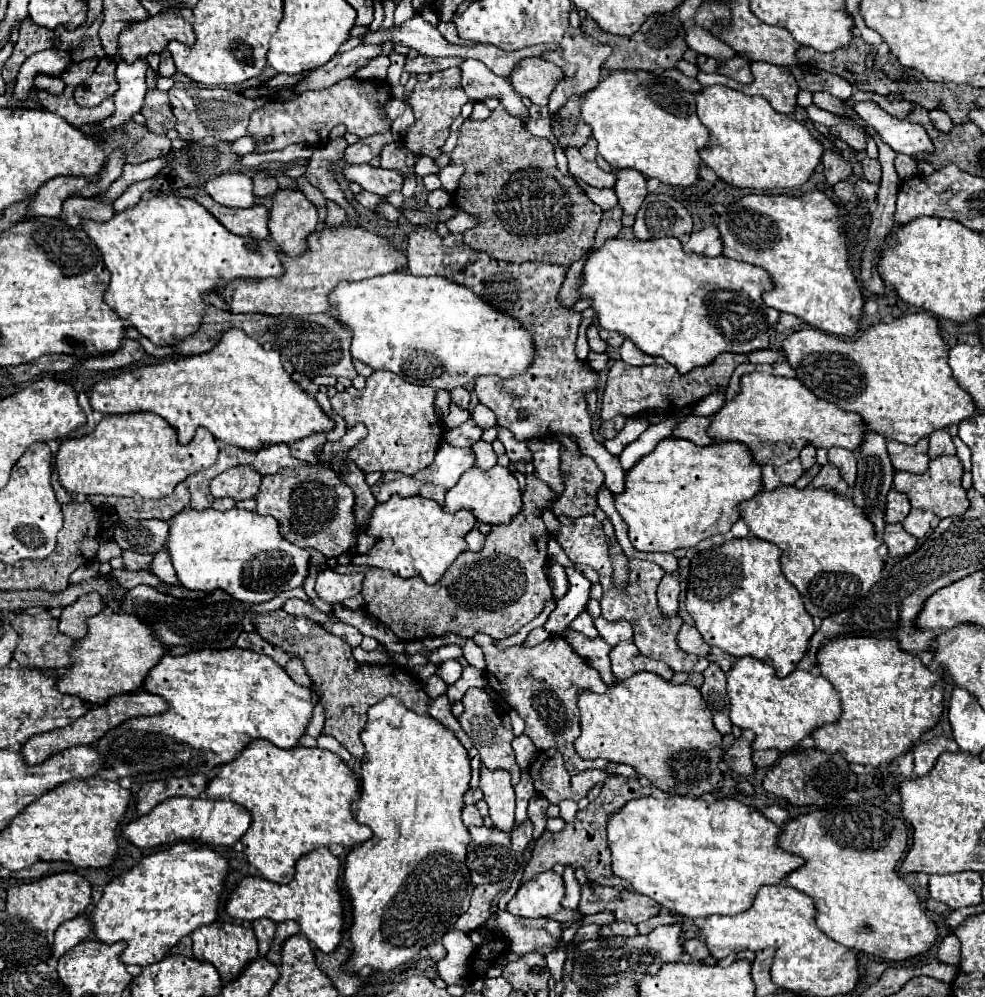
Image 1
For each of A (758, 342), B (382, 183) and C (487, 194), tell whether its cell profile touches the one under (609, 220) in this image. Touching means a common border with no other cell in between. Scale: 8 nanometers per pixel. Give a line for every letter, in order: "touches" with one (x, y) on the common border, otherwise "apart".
A: touches (604, 242)
B: apart
C: touches (596, 230)

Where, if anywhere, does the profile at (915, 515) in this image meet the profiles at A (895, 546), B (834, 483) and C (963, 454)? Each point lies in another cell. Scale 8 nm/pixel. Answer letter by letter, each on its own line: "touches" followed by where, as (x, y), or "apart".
A: touches (908, 532)
B: apart
C: apart

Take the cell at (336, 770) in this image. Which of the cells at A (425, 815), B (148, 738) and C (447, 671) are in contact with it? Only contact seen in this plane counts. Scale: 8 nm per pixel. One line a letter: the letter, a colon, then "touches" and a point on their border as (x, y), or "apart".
A: touches (357, 820)
B: touches (249, 745)
C: apart

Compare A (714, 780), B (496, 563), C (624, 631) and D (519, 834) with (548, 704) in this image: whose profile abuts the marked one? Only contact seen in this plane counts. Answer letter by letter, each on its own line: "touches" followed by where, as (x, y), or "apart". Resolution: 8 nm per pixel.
A: touches (580, 726)
B: touches (485, 634)
C: apart
D: apart

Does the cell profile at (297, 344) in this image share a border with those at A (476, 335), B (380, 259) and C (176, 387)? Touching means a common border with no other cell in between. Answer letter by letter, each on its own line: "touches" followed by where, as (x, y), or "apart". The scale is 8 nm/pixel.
A: touches (350, 334)
B: touches (280, 315)
C: touches (220, 339)

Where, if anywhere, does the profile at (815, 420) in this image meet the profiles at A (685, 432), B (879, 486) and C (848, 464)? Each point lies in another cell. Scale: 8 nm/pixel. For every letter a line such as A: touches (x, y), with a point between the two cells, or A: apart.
A: touches (708, 434)
B: touches (862, 441)
C: touches (842, 448)

